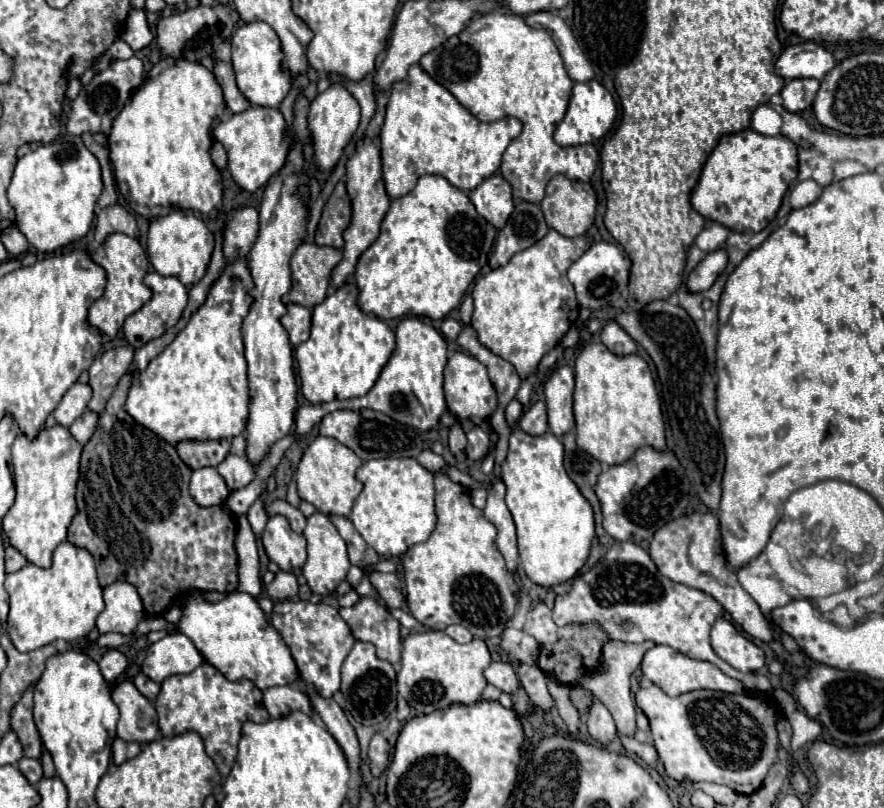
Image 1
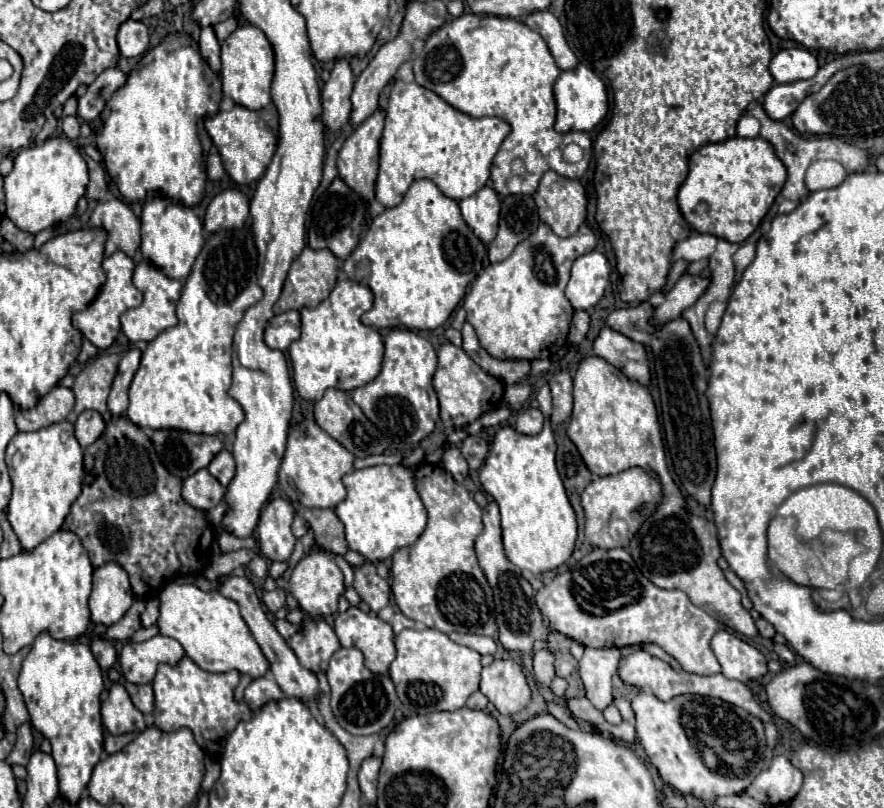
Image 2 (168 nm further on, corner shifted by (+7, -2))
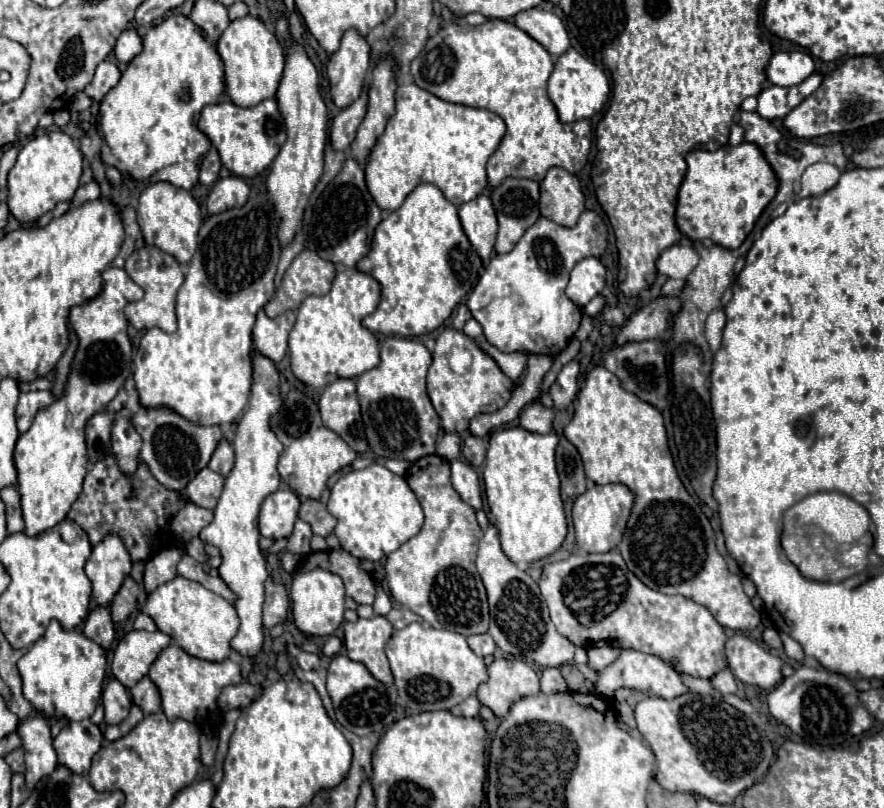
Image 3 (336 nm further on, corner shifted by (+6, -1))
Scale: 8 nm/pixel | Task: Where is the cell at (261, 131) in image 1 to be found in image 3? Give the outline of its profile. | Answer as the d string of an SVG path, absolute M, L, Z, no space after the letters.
M275 99L261 101L257 107L249 109L237 107L231 101L219 105L207 105L201 111L197 125L217 147L221 163L237 177L255 177L263 169L267 169L287 139L283 117L277 109Z

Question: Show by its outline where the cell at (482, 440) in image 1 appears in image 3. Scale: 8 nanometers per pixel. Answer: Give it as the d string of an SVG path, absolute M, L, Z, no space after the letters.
M469 435L469 437L463 441L463 457L465 457L473 467L479 467L479 465L485 461L485 453L487 453L487 443L485 443L485 439L475 437L475 435Z

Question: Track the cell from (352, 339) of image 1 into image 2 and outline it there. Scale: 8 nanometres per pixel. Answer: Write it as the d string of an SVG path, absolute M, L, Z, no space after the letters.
M354 280L336 282L330 296L316 308L302 308L302 334L288 348L294 386L304 400L320 400L328 388L354 390L374 380L382 368L384 344L380 334L364 326L360 316L372 308L372 290Z

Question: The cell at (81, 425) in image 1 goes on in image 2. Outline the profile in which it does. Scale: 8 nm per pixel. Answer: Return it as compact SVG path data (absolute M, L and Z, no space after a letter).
M84 410L76 418L74 426L76 426L76 440L80 442L82 448L88 448L92 442L96 442L96 438L100 438L106 424L96 410Z

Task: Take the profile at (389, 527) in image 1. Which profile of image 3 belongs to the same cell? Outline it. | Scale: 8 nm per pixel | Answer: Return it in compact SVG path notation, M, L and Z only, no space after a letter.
M373 463L371 467L343 475L331 487L327 509L333 517L337 517L335 535L341 541L341 549L375 563L383 561L399 545L415 537L425 519L423 509L407 481L391 473L381 463Z

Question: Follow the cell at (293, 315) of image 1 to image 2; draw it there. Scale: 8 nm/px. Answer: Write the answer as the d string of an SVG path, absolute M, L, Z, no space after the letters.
M288 310L284 314L272 316L264 328L264 342L272 350L286 352L286 348L300 338L300 314Z

